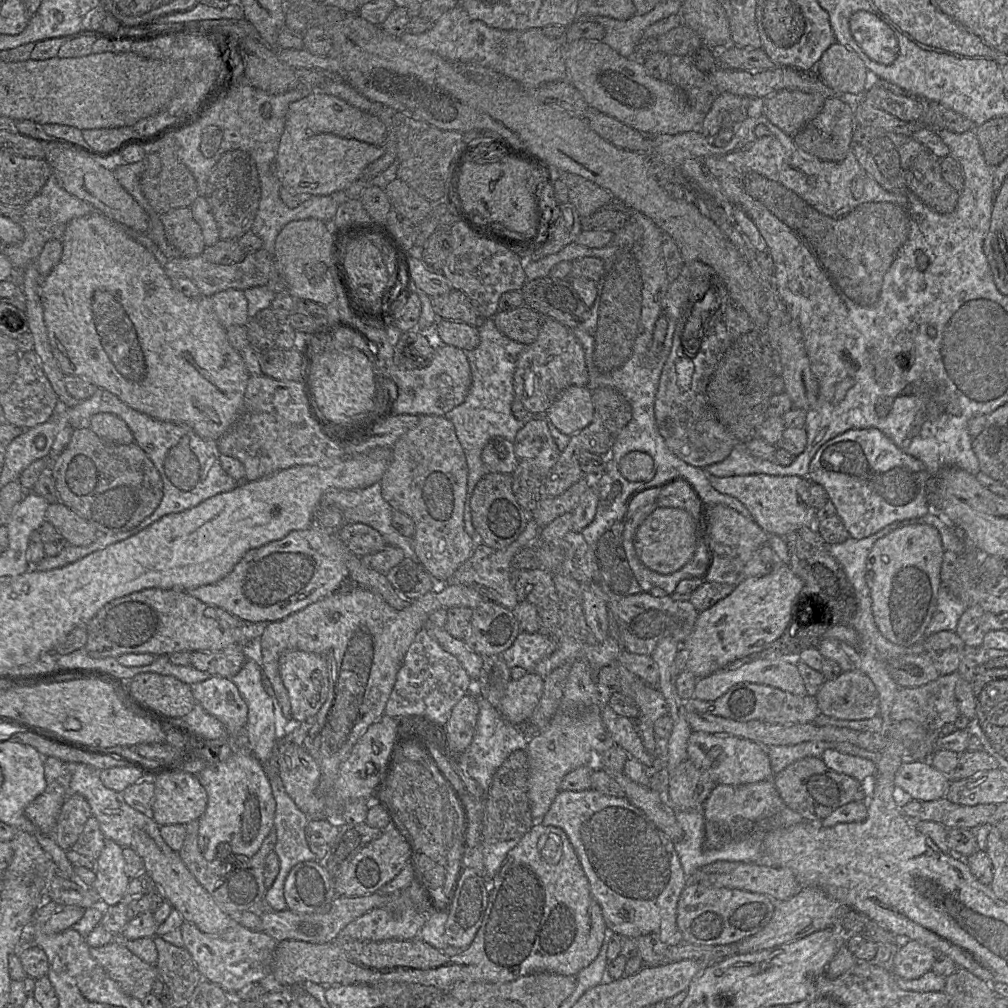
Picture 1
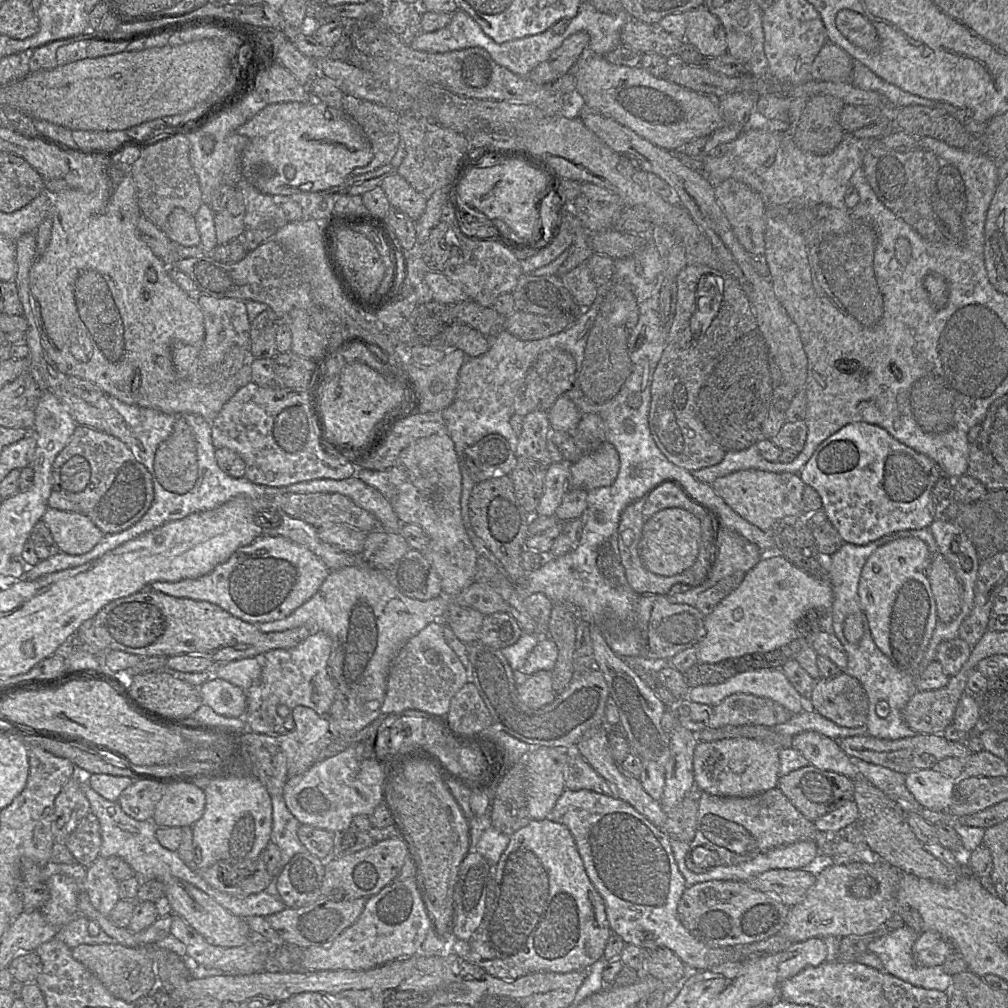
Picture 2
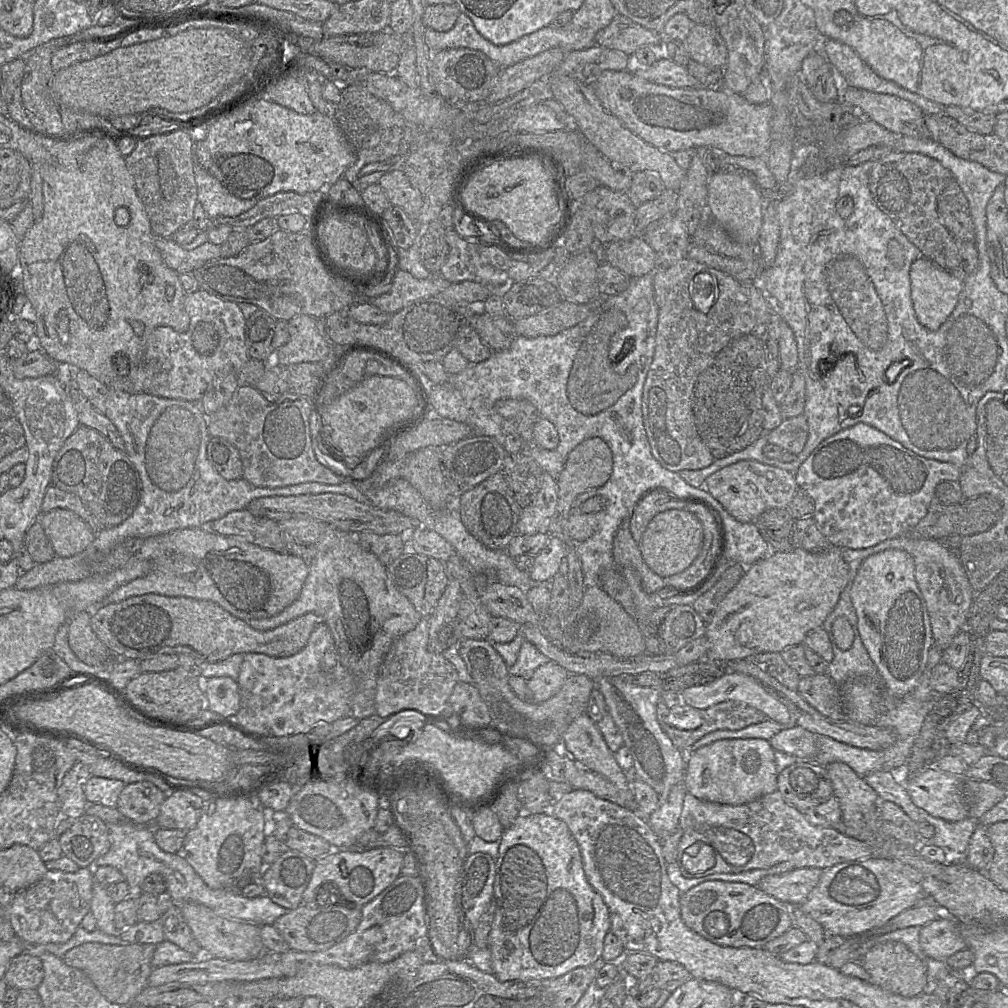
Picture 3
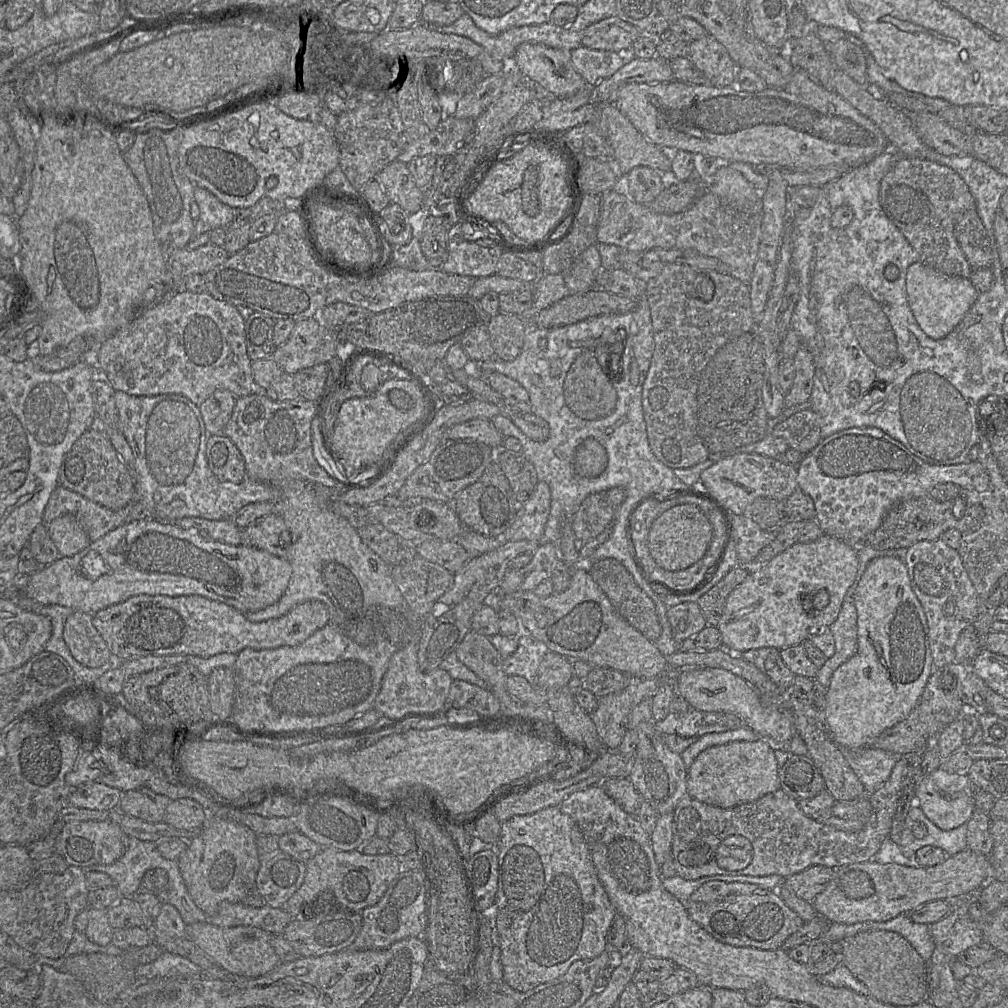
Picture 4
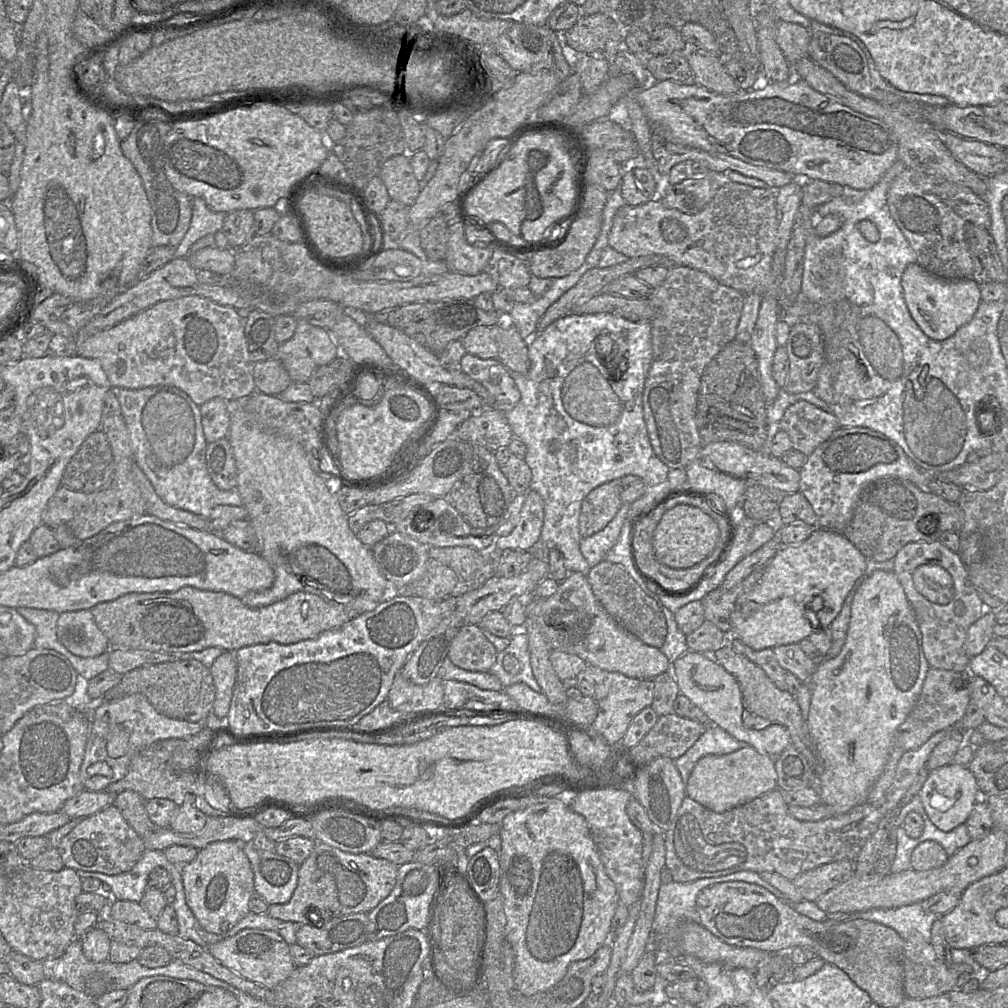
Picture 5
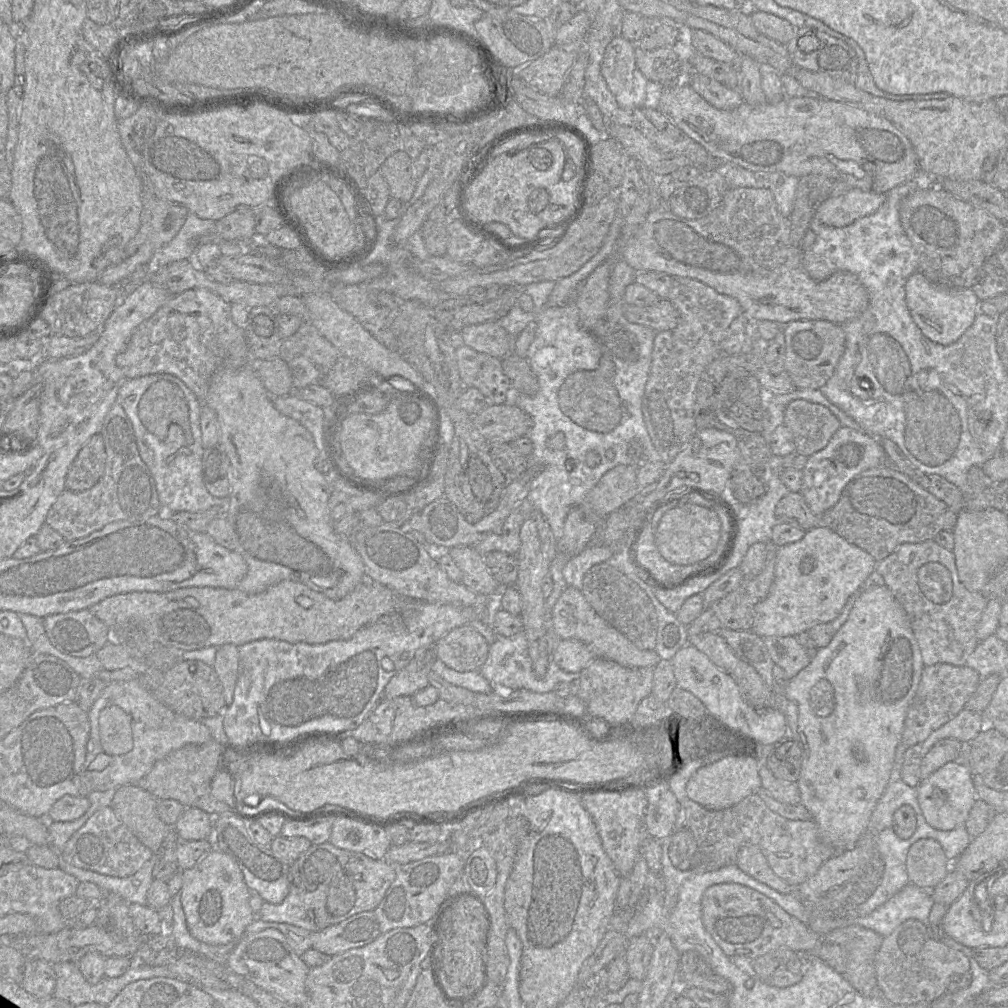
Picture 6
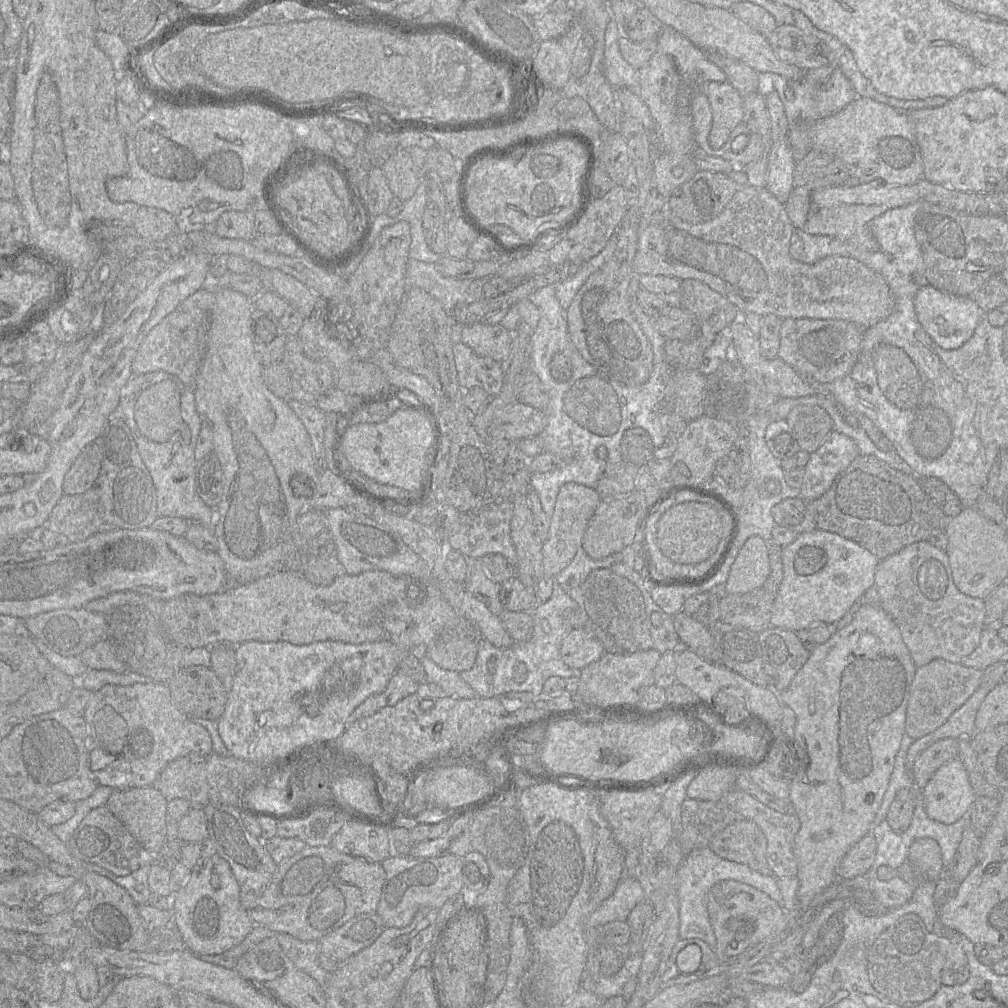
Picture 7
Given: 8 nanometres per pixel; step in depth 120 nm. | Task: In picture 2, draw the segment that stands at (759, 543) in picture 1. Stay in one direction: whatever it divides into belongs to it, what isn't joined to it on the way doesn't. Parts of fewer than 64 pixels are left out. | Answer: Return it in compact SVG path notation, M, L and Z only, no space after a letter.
M720 520L716 528L716 542L718 554L711 569L708 585L713 585L736 572L747 573L756 566L764 556L756 544L751 543L737 532L723 527Z

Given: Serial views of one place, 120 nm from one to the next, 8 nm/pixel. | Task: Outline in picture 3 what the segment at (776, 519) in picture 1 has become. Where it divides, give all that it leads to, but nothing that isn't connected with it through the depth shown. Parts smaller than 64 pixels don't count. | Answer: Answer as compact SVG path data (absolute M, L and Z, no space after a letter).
M741 460L723 467L708 476L705 480L705 489L717 499L735 519L741 522L754 523L761 513L770 508L787 508L798 489L798 484L795 473L755 460Z

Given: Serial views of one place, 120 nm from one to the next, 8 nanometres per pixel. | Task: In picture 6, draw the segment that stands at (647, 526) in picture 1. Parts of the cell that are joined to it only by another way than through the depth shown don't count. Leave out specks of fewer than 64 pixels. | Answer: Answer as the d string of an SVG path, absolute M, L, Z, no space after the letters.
M685 504L668 510L656 524L655 545L661 556L674 565L693 565L707 559L716 550L722 525L713 510Z

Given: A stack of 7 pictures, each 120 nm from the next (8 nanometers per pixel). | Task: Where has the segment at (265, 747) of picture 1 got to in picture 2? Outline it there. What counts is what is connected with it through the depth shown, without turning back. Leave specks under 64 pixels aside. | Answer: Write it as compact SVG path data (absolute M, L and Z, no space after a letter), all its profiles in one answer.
M245 658L217 664L210 672L213 677L227 680L246 692L260 680L262 667L256 658Z

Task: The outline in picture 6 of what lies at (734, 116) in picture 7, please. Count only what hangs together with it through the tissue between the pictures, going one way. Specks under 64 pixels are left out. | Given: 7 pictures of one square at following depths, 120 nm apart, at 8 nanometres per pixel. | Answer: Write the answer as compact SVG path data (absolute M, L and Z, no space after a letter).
M695 74L690 80L690 85L709 104L719 110L734 110L744 102L739 89L729 88L702 74Z

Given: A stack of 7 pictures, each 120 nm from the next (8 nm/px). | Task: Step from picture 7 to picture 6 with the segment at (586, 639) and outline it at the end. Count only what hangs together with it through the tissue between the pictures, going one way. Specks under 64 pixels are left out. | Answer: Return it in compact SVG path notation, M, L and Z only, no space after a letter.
M560 639L551 658L563 671L581 673L595 658L595 655L584 643L578 640Z

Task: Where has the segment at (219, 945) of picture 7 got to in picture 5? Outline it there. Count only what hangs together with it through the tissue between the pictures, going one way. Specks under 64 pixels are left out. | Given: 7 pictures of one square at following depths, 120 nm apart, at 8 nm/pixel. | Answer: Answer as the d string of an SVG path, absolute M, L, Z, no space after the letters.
M232 839L212 842L181 868L186 903L201 927L209 933L226 933L250 911L254 876L244 852L245 843Z

